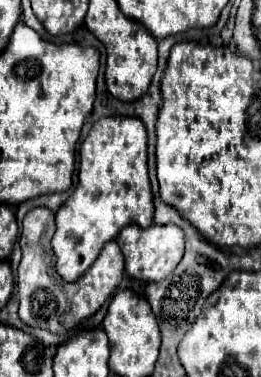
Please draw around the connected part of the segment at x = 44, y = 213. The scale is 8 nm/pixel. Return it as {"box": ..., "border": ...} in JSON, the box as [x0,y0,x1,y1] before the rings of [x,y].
{"box":[17,208,123,334],"border":[[[33,208],[23,220],[21,230],[21,264],[17,272],[17,292],[19,292],[19,316],[31,328],[45,328],[57,334],[73,328],[79,320],[93,316],[105,300],[115,292],[123,278],[123,254],[115,240],[107,242],[93,262],[93,266],[75,282],[65,282],[53,262],[51,238],[55,234],[55,214],[49,208]]]}

